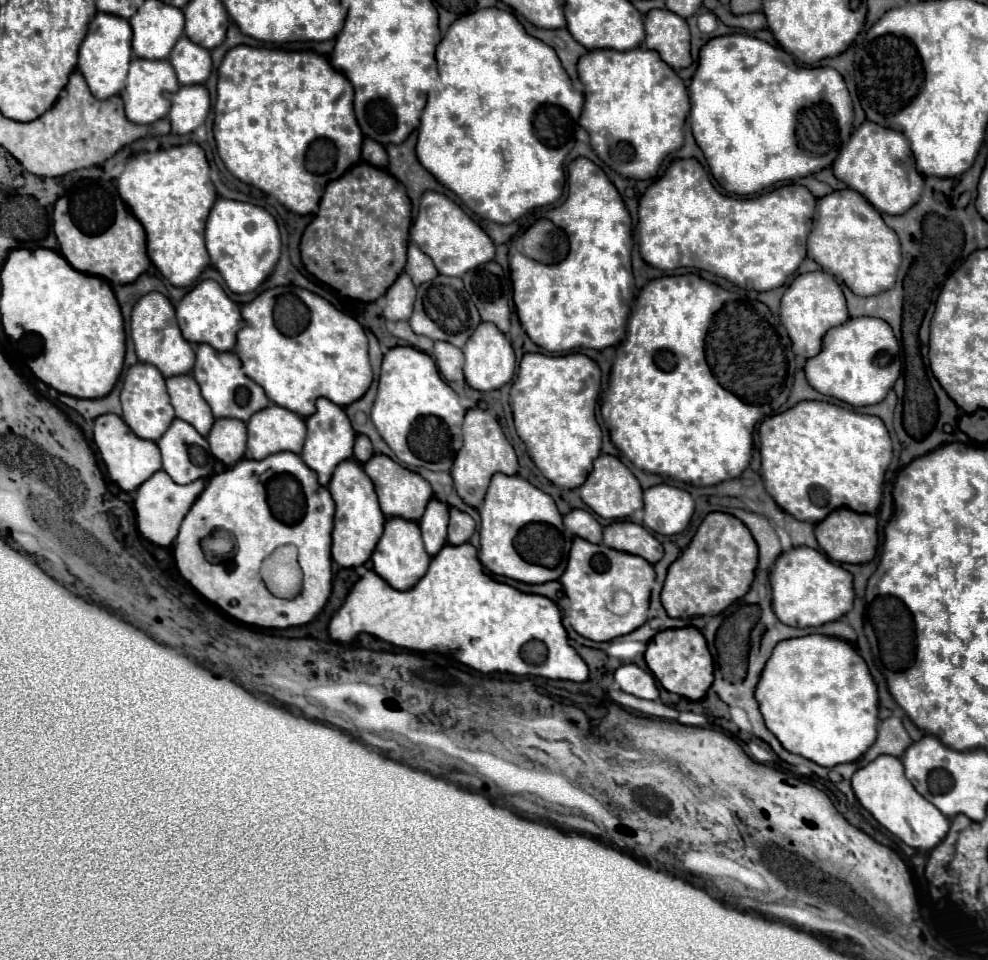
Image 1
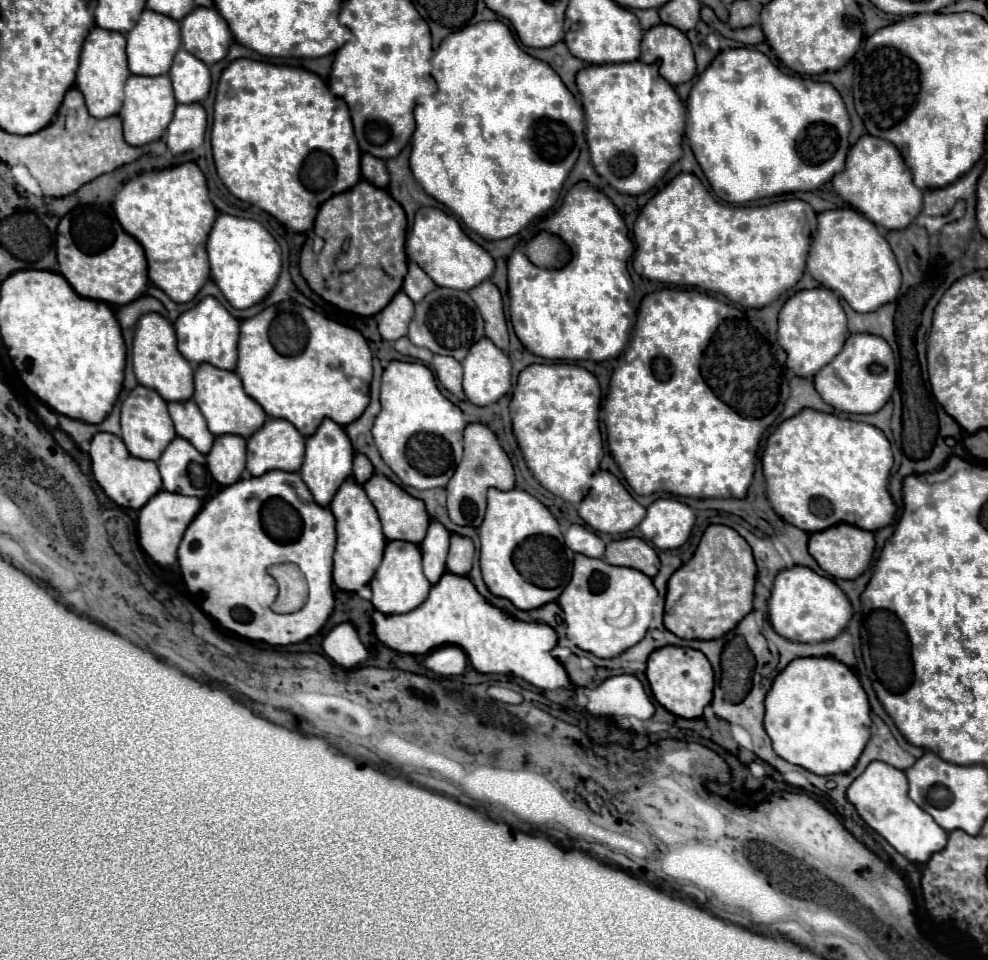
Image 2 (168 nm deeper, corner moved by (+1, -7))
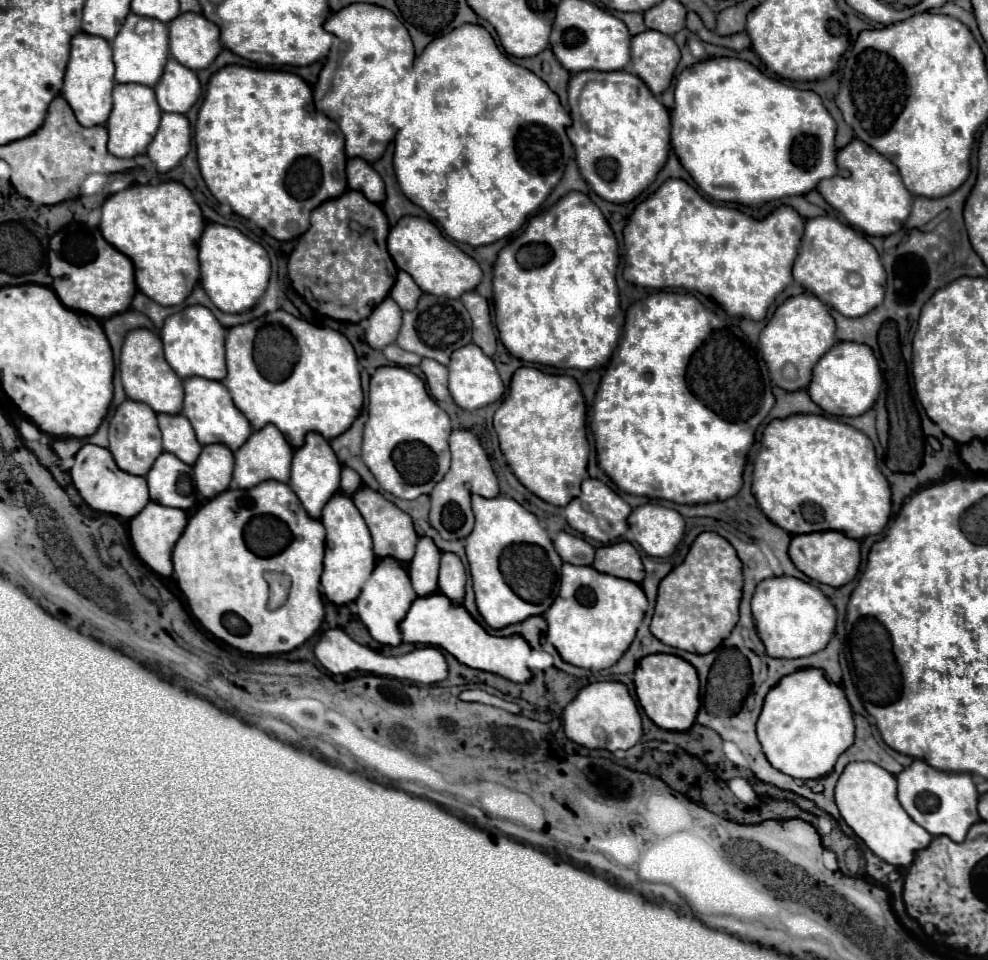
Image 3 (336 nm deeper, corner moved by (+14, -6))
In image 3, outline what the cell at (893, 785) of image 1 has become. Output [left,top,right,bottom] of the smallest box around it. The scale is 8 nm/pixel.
[836,762,932,868]

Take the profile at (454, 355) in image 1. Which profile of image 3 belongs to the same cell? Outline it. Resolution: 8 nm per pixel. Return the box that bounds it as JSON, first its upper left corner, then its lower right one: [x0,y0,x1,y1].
[420,358,448,400]

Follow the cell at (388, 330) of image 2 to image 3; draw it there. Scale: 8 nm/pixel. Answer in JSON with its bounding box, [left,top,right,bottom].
[360,298,402,350]

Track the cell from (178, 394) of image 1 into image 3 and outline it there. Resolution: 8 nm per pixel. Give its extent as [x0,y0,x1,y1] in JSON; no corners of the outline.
[158,414,202,466]

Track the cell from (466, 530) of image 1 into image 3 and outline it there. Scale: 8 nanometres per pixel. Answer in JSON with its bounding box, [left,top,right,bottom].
[438,552,466,606]

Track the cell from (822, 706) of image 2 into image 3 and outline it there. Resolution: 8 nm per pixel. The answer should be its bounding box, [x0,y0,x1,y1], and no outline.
[756,668,854,778]

